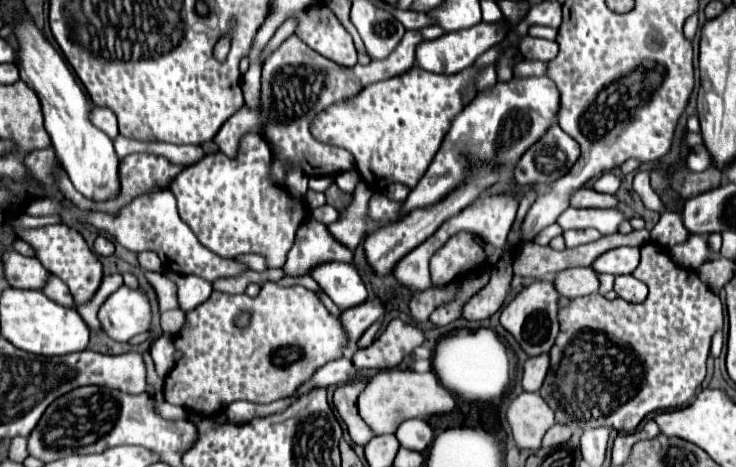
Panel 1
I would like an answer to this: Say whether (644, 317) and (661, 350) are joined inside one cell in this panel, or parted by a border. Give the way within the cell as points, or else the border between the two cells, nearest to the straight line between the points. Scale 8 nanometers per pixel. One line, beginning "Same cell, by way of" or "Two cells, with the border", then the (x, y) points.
Same cell, by way of (652, 341), (659, 344)

